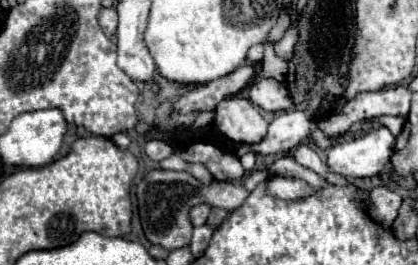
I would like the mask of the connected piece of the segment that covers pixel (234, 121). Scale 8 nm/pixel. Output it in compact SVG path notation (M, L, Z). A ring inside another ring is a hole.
M227 97L215 109L215 127L235 143L255 143L267 133L267 121L259 109L243 97Z

